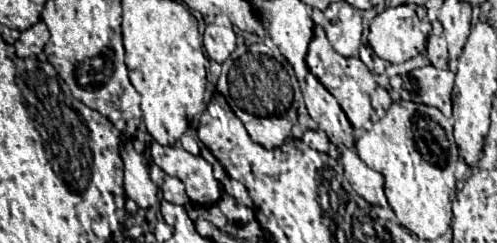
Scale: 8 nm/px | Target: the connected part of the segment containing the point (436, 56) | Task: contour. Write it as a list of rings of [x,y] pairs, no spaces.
[[[429,35],[427,39],[427,57],[433,67],[437,69],[449,69],[449,53],[447,53],[447,43],[441,37]]]

